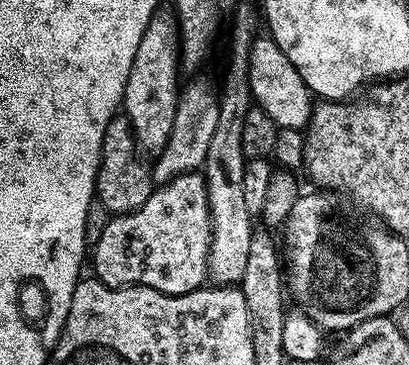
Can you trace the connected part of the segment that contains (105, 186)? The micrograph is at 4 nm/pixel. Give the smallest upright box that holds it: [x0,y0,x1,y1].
[95,114,154,214]

